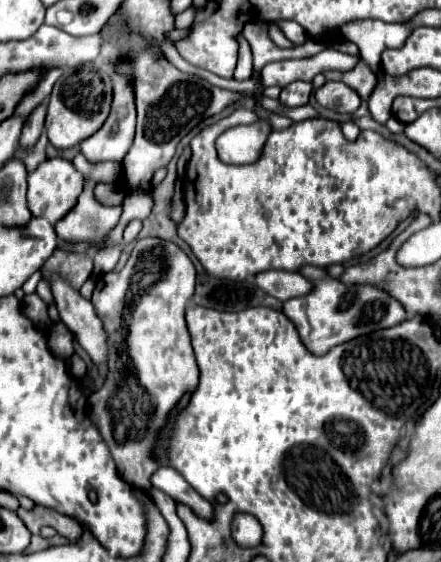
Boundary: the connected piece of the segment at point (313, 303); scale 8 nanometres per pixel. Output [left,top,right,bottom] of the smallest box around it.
[283,266,407,356]

